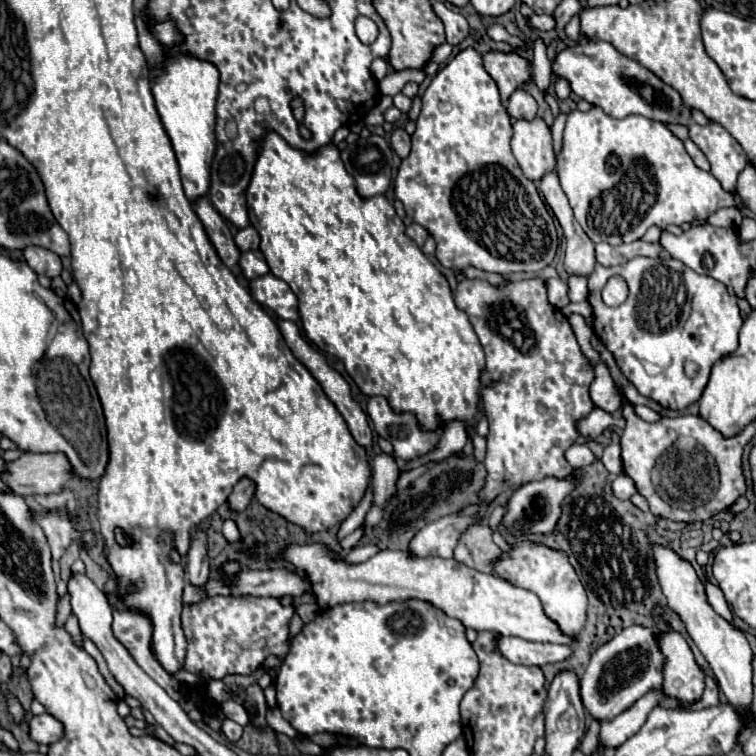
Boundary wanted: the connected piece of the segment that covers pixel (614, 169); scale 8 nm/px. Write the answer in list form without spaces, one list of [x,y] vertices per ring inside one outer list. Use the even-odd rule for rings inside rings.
[[[592,107],[586,113],[576,109],[568,115],[564,129],[564,143],[558,155],[558,177],[570,201],[576,221],[582,225],[584,233],[594,243],[610,243],[610,245],[632,243],[638,241],[652,225],[664,231],[668,225],[682,225],[682,223],[692,223],[696,219],[706,219],[718,209],[736,205],[734,195],[724,191],[710,173],[698,169],[690,159],[690,155],[686,153],[684,143],[678,137],[674,137],[662,123],[638,115],[614,119],[598,107]],[[622,179],[624,179],[624,193],[622,191],[604,193],[604,191],[616,191],[618,185],[622,187]]]

